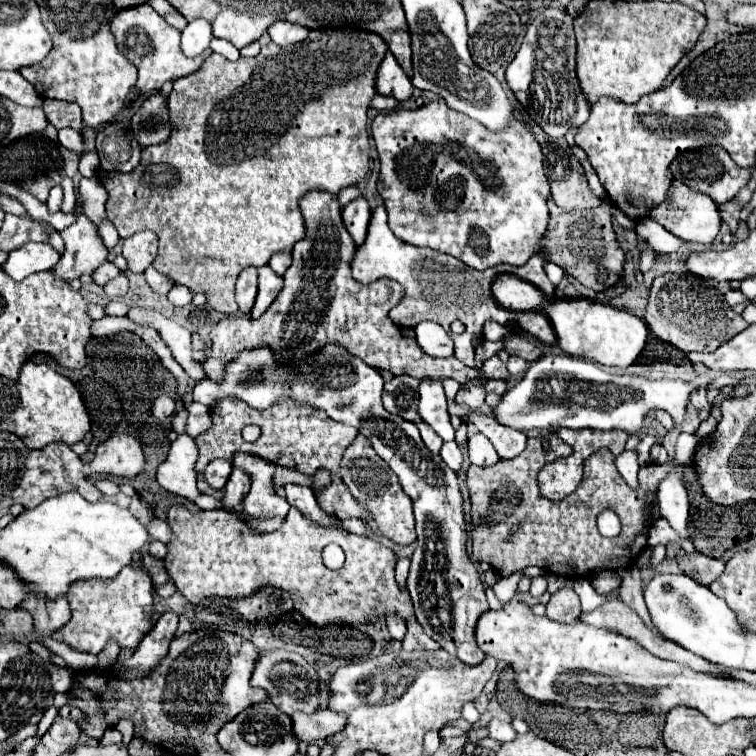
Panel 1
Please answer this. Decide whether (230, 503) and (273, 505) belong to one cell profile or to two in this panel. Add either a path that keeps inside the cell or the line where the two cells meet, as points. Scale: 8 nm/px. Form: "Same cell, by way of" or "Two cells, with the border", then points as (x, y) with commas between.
Two cells, with the border (234, 466), (246, 471), (246, 474), (251, 478), (250, 491), (242, 500), (244, 515)

